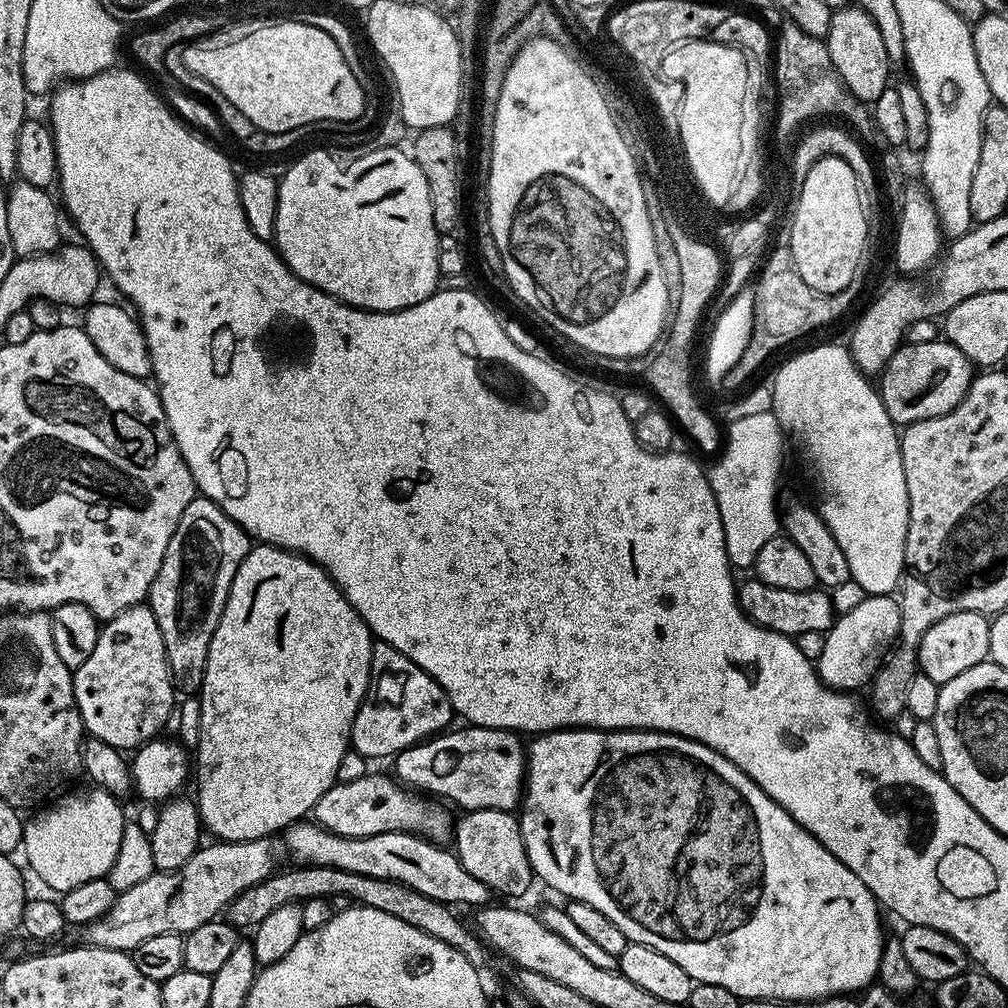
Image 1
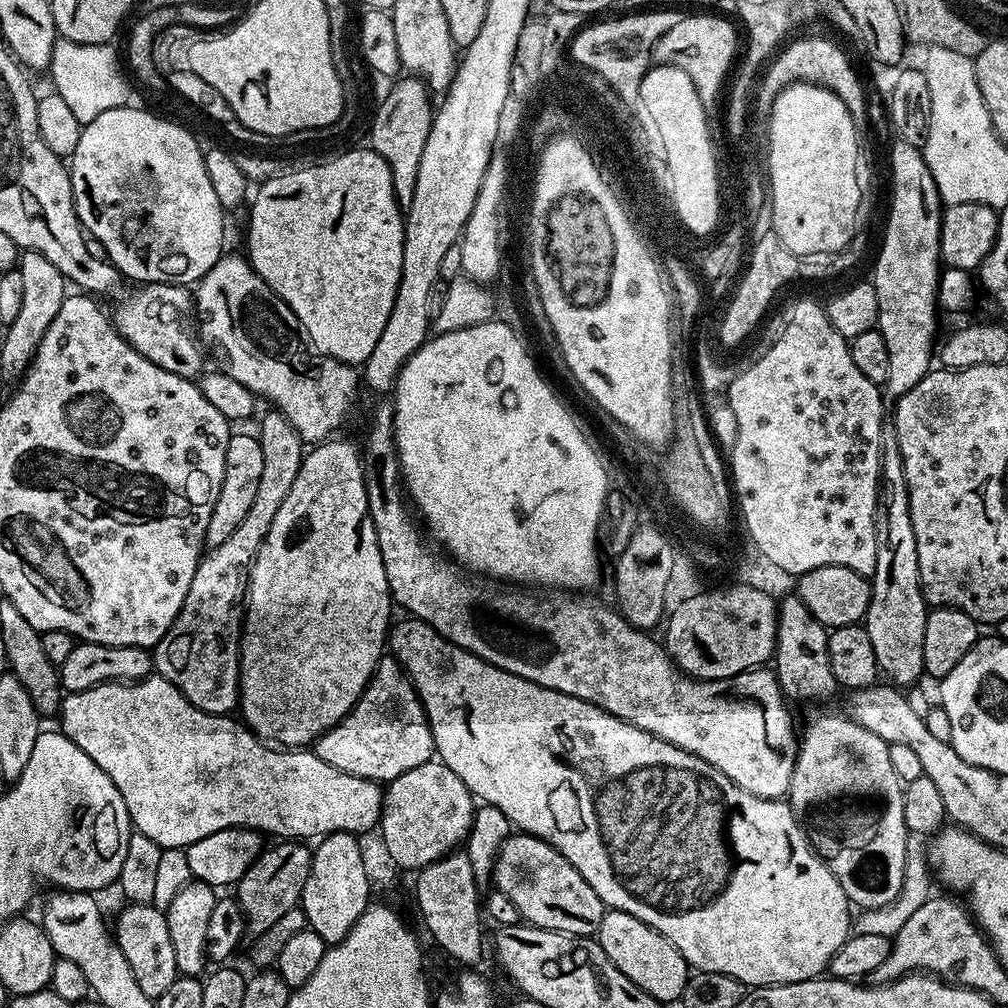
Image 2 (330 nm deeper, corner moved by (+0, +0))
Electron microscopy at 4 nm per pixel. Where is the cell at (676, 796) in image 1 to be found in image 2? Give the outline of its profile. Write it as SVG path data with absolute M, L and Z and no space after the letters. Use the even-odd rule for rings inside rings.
M404 618L390 632L390 652L396 661L404 665L404 671L416 687L428 725L432 731L432 746L440 763L450 766L464 785L472 791L477 801L489 804L502 810L509 819L511 827L521 833L537 836L550 842L568 861L590 882L590 890L598 894L605 909L622 910L626 914L634 914L634 918L642 918L646 926L658 930L686 958L693 969L701 972L717 972L730 975L747 986L763 986L765 984L789 984L803 980L815 980L827 969L830 958L842 942L846 942L850 929L854 924L853 913L848 913L850 901L842 890L838 878L829 870L827 864L816 855L808 843L804 829L796 821L792 807L783 799L767 800L761 796L742 790L722 770L710 766L702 758L626 722L622 718L604 712L585 700L574 698L570 694L562 694L558 690L550 690L546 686L538 686L526 678L518 678L472 652L462 650L453 640L438 634L421 620Z

